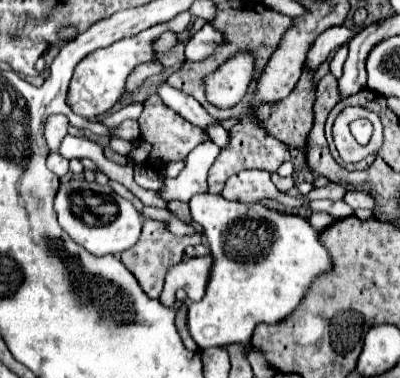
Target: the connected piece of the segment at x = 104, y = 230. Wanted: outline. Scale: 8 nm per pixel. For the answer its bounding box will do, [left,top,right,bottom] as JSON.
[55,177,143,255]

